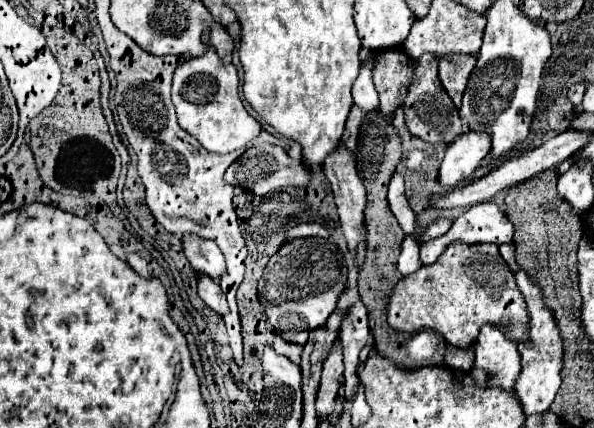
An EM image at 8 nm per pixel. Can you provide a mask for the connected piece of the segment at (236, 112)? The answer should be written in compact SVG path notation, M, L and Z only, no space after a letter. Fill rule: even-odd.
M207 49L203 57L187 59L173 75L173 105L179 125L193 135L207 151L231 153L245 149L261 133L261 123L255 121L239 99L239 75L231 63L223 63L215 49Z

